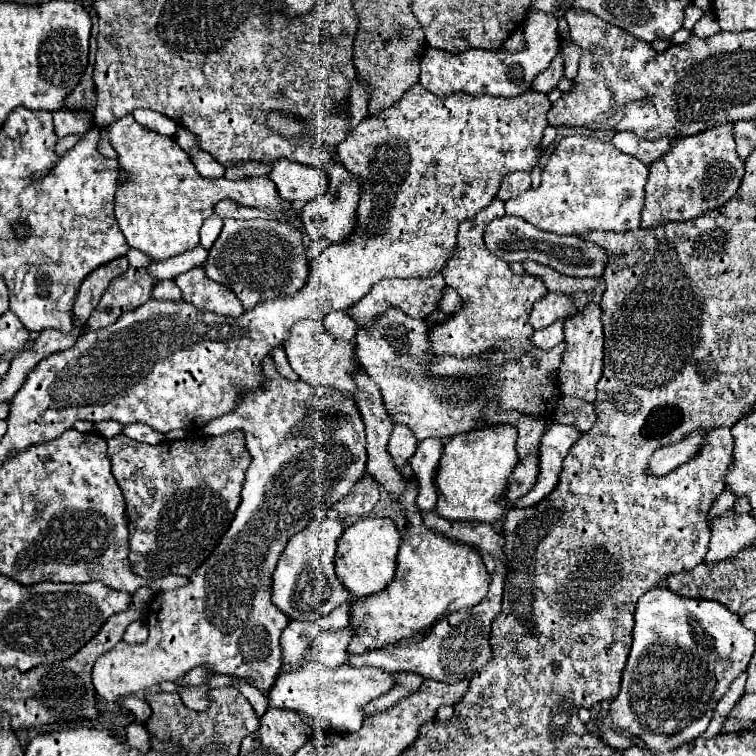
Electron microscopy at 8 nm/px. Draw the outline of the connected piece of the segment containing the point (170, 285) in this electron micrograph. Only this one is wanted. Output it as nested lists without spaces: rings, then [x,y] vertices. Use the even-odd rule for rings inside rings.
[[[160,280],[152,292],[153,299],[171,300],[174,302],[183,301],[180,289],[173,280]]]

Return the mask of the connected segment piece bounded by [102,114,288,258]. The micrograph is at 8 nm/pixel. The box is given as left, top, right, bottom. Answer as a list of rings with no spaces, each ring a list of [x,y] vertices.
[[[132,114],[104,126],[102,132],[118,152],[120,162],[114,202],[116,220],[128,244],[142,250],[150,258],[170,258],[198,246],[200,226],[208,216],[214,214],[214,206],[220,200],[230,198],[242,206],[260,206],[276,212],[288,206],[288,202],[280,200],[274,182],[266,174],[240,180],[228,180],[224,176],[200,176],[188,154],[174,138],[144,128],[134,120]]]

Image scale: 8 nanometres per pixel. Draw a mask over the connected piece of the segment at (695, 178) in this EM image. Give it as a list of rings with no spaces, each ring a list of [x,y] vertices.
[[[732,124],[702,130],[696,136],[676,138],[672,148],[650,164],[642,226],[650,228],[670,220],[694,220],[714,208],[720,208],[736,194],[742,176],[744,160],[738,158],[734,148]]]

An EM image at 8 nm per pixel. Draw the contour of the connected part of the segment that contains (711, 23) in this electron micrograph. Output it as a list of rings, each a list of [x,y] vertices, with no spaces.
[[[708,12],[706,16],[700,18],[698,24],[695,24],[693,32],[699,38],[710,38],[720,32],[720,26],[716,24],[716,18],[712,16],[712,12]]]

